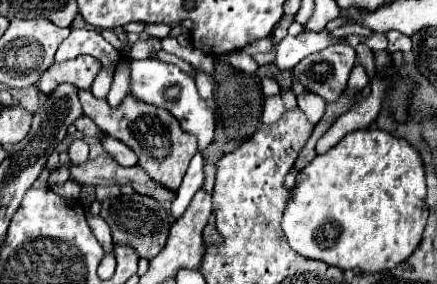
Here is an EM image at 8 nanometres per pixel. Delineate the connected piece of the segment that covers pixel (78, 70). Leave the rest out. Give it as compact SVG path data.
M80 55L74 61L54 63L42 73L42 79L38 81L38 89L46 95L50 95L60 83L72 83L78 89L90 89L100 67L102 63L90 55Z

